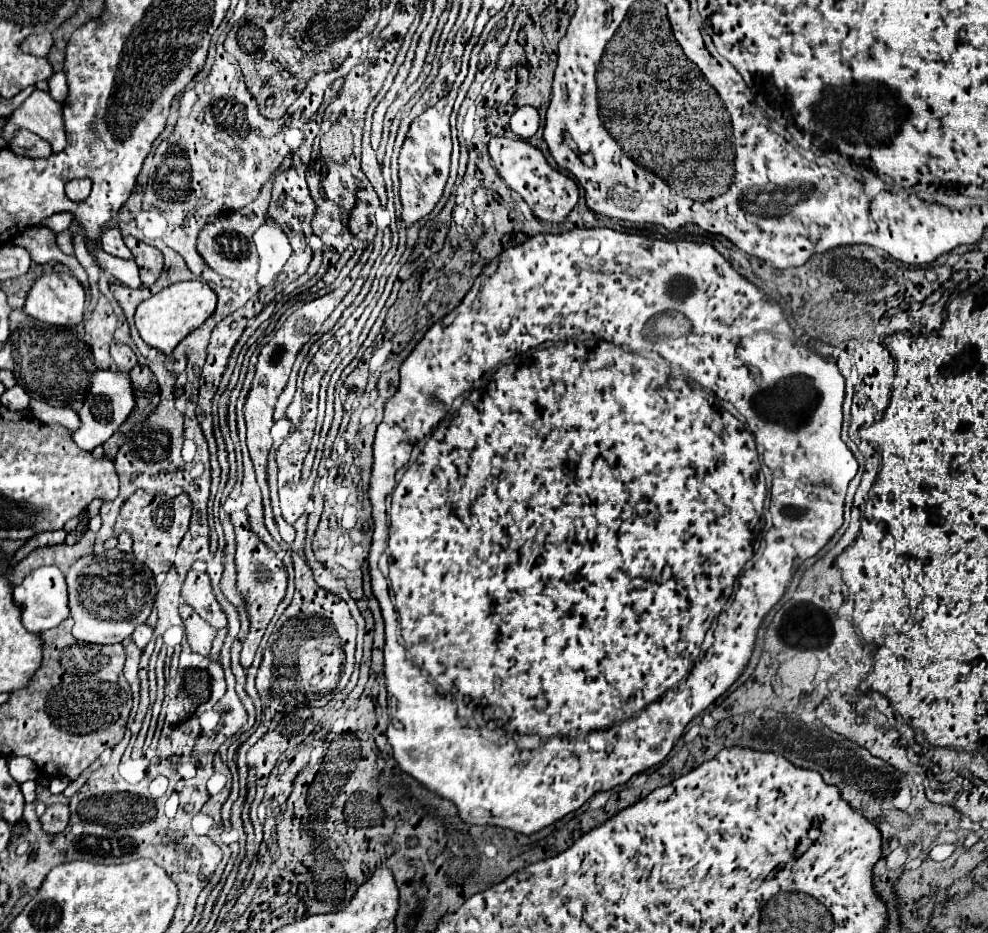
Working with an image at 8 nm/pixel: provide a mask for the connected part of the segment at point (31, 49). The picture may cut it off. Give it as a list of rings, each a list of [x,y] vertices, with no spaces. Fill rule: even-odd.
[[[42,33],[42,35],[30,35],[30,39],[22,41],[20,47],[22,47],[22,51],[26,51],[26,53],[30,53],[30,55],[44,57],[44,55],[50,51],[52,43],[54,43],[54,41],[52,41],[52,35],[50,35],[50,33]]]

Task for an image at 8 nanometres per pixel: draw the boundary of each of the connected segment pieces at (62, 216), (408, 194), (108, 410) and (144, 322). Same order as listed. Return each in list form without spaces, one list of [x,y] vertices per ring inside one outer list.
[[[56,213],[56,215],[50,215],[48,219],[44,219],[38,227],[48,227],[50,231],[60,233],[60,231],[68,229],[70,223],[72,223],[72,215],[70,213]]]
[[[458,81],[448,95],[444,95],[436,105],[428,107],[420,113],[408,129],[406,141],[400,151],[400,199],[402,199],[402,221],[404,225],[414,225],[422,217],[426,217],[442,197],[448,169],[450,169],[450,155],[452,155],[452,139],[450,139],[450,125],[448,117],[452,113],[452,105],[456,101]]]
[[[104,369],[96,371],[94,377],[92,377],[90,395],[86,397],[84,407],[80,409],[82,427],[72,433],[72,439],[84,451],[92,451],[94,447],[102,445],[104,441],[108,441],[118,431],[118,427],[126,421],[126,417],[130,415],[130,411],[134,409],[134,405],[136,405],[136,399],[134,399],[132,383],[130,383],[128,375],[114,373],[114,371],[104,371]]]
[[[182,281],[174,283],[156,295],[142,301],[136,309],[136,329],[140,337],[150,345],[170,355],[172,349],[194,329],[198,329],[216,309],[216,293],[204,281]]]

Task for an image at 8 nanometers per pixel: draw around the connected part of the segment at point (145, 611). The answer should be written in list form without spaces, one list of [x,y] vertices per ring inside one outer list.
[[[110,549],[78,559],[70,567],[66,583],[70,595],[70,615],[76,621],[72,627],[72,635],[74,639],[86,643],[122,643],[126,637],[132,635],[132,631],[140,623],[146,623],[156,601],[156,585],[152,571],[144,563],[140,563],[132,553],[122,553],[120,549]]]

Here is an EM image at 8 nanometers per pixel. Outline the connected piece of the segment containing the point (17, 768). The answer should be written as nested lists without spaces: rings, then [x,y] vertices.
[[[12,757],[8,761],[8,767],[10,767],[10,775],[18,783],[24,783],[24,781],[30,781],[30,779],[36,779],[38,777],[38,771],[36,771],[34,761],[28,759],[28,757]]]

